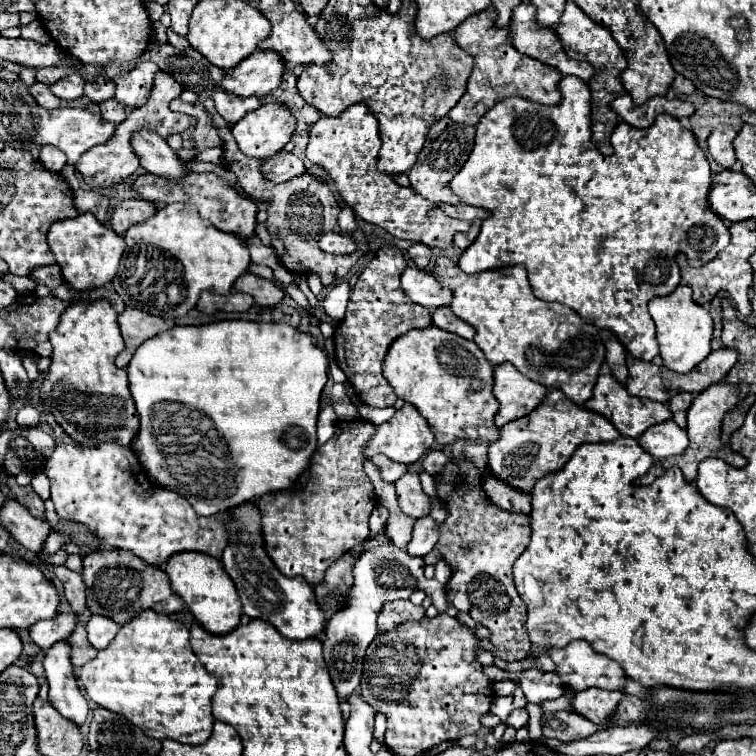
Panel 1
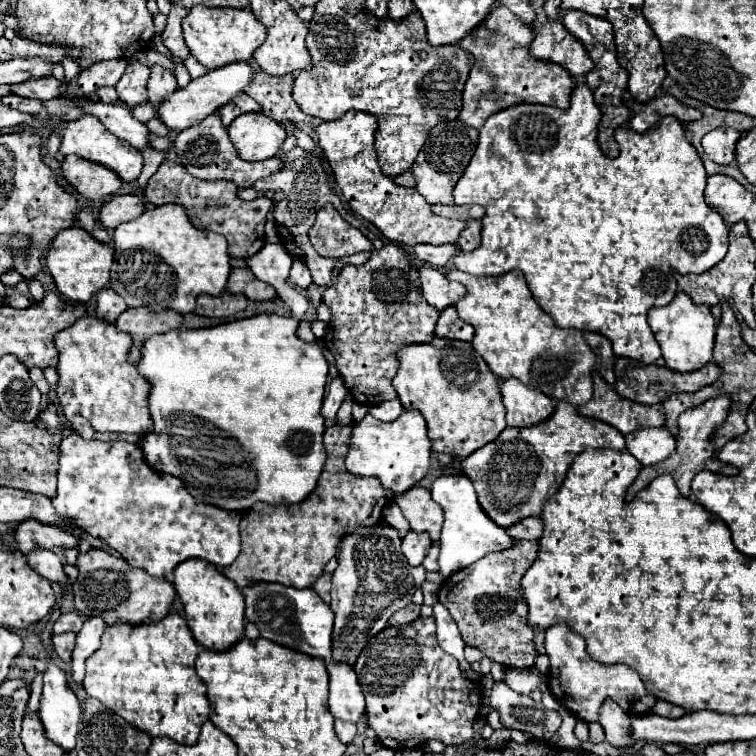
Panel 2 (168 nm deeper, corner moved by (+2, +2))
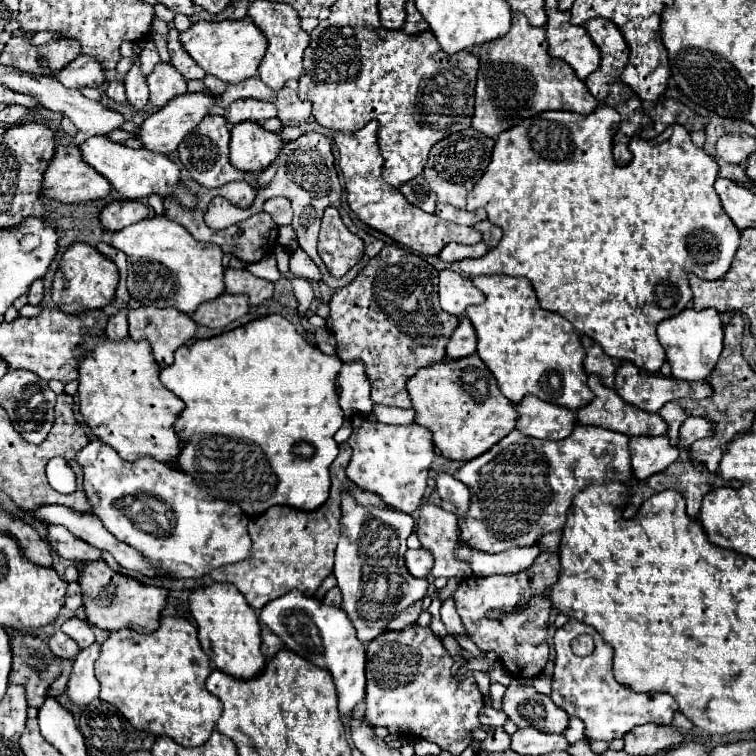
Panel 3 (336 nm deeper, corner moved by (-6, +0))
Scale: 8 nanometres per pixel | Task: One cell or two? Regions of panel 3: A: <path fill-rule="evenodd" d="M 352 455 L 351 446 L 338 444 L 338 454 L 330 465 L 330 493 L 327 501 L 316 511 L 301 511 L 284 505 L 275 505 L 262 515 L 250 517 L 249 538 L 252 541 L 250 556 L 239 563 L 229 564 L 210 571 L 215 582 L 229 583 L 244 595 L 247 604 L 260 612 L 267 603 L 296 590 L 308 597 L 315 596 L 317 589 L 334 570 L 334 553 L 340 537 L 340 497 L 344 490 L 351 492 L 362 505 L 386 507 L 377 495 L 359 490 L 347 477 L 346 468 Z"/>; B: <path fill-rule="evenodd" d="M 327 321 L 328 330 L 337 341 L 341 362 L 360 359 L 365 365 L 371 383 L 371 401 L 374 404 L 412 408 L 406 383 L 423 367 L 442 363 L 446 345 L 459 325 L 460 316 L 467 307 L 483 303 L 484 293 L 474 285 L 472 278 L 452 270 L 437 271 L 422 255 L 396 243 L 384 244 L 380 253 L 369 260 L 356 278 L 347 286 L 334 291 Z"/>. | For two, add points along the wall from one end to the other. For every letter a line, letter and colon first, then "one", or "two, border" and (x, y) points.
A: one
B: two, border (440, 271), (437, 284), (439, 304), (446, 312), (459, 316)

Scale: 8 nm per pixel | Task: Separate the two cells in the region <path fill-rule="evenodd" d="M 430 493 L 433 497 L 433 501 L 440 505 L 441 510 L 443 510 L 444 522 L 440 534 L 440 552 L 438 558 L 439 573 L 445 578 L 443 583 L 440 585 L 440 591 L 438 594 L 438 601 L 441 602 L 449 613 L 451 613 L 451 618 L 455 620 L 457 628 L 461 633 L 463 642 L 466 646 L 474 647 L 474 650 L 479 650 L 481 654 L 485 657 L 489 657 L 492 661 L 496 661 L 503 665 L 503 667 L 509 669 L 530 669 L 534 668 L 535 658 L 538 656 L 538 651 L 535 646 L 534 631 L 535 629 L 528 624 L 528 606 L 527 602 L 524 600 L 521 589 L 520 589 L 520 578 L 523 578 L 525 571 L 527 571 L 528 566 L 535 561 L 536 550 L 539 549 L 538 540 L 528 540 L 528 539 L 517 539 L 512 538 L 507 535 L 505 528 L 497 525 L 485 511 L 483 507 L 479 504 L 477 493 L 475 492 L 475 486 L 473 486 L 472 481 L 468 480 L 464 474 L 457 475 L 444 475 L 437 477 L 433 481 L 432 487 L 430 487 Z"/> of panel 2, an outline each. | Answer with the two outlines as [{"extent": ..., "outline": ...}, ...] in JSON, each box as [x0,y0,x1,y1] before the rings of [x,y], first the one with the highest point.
[{"extent":[430,474,512,578],"outline":[[[464,474],[437,477],[430,487],[433,501],[443,510],[444,522],[440,534],[438,558],[439,573],[447,578],[482,559],[487,553],[500,551],[512,545],[512,537],[497,525],[479,504],[475,486]]]},{"extent":[438,538,538,669],"outline":[[[512,538],[512,545],[508,548],[487,553],[466,569],[445,578],[440,585],[438,601],[451,613],[466,646],[474,647],[474,650],[479,650],[485,657],[509,669],[534,668],[535,658],[538,656],[533,642],[535,629],[528,624],[528,606],[520,589],[520,578],[523,578],[528,566],[535,561],[538,549],[538,540]]]}]

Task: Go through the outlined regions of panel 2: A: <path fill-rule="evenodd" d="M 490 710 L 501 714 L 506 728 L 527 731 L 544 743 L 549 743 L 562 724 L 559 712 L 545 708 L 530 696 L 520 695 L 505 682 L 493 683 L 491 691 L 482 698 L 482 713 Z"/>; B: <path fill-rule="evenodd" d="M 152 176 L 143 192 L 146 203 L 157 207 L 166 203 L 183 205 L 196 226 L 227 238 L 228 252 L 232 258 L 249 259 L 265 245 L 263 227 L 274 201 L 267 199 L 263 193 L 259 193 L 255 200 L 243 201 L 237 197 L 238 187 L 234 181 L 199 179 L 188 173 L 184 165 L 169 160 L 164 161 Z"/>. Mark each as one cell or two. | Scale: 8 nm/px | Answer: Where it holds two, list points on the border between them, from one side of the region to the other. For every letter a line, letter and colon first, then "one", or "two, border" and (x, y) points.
A: one
B: one

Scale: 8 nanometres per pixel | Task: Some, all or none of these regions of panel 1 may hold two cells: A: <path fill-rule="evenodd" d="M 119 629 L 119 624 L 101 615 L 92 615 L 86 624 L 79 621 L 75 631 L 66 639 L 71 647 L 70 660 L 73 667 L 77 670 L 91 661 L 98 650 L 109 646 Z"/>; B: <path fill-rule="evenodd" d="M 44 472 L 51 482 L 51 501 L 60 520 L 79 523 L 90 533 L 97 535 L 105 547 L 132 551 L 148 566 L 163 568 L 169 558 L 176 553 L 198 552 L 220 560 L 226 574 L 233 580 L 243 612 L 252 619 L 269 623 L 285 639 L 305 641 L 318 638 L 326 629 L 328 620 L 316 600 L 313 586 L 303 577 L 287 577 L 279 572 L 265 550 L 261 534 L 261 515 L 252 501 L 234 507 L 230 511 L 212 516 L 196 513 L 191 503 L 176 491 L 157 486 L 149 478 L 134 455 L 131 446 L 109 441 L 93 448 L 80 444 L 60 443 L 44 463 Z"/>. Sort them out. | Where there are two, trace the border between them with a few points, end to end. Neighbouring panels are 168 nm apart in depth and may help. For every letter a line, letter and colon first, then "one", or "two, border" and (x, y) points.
A: two, border (84, 624), (87, 640), (97, 650)
B: two, border (228, 512), (231, 519), (227, 525), (229, 536), (227, 544), (221, 552), (220, 560)

